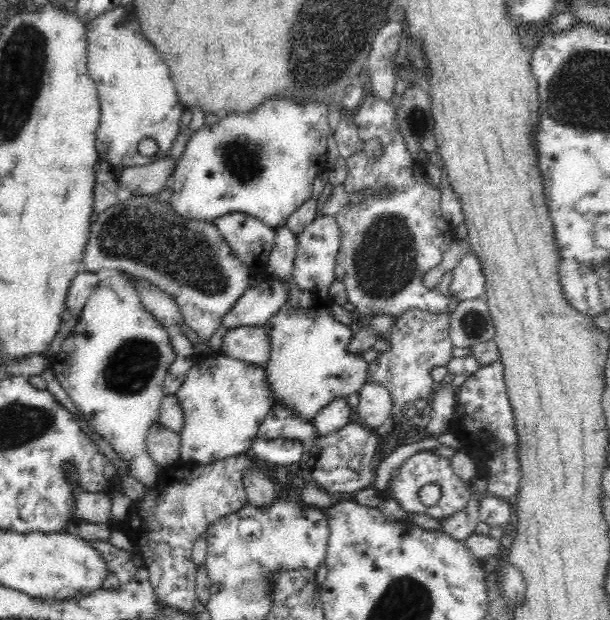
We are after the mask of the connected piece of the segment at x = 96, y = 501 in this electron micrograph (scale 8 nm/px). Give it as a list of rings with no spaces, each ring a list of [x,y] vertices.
[[[63,463],[67,480],[71,482],[76,498],[74,517],[88,523],[107,523],[111,516],[111,498],[107,493],[88,492],[81,488],[78,471],[72,463]]]

